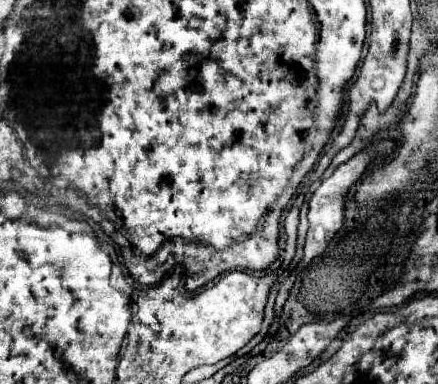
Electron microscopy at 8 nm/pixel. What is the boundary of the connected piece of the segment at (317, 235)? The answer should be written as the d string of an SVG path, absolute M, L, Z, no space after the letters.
M380 140L376 144L372 144L370 148L364 148L362 152L354 154L348 162L340 164L334 174L326 180L322 180L322 184L318 186L318 190L312 194L310 198L310 208L308 208L308 222L310 222L310 228L308 228L308 236L306 236L306 246L304 246L304 258L302 258L302 264L308 264L312 258L320 256L328 242L334 238L334 234L342 228L342 222L344 222L344 202L346 202L346 194L350 190L352 184L356 184L360 180L360 176L364 174L366 166L378 158L378 156L386 156L394 150L396 142L394 140Z

